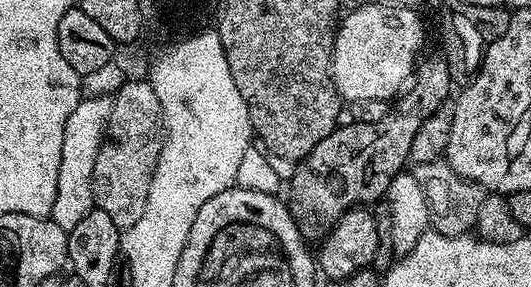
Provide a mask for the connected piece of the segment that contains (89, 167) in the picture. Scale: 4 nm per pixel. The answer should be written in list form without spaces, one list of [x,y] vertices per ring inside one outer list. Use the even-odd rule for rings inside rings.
[[[86,96],[67,117],[60,153],[59,181],[56,185],[55,204],[50,218],[65,232],[76,227],[91,210],[94,210],[93,175],[95,159],[101,148],[105,127],[110,117],[112,98],[110,96]]]

